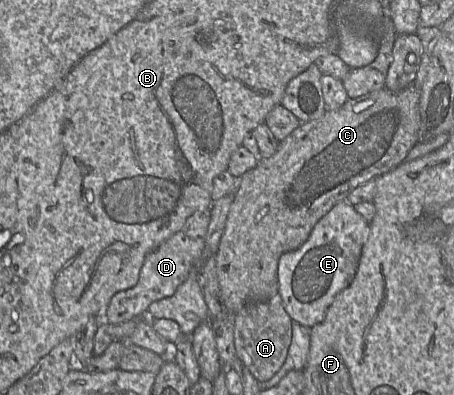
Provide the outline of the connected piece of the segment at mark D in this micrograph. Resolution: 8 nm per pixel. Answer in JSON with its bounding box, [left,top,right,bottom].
[103,209,211,325]

